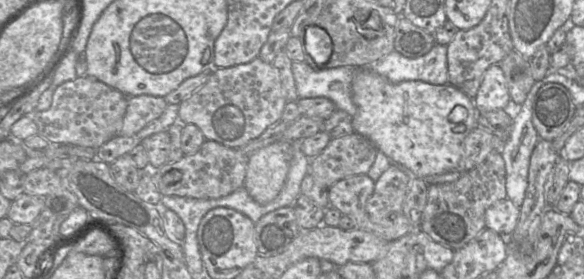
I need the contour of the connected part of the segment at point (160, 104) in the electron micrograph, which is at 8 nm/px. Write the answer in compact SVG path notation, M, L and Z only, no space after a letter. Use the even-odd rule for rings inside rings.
M145 94L128 97L119 135L135 136L142 128L160 117L167 105L164 97Z

